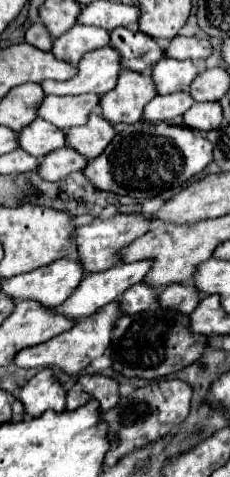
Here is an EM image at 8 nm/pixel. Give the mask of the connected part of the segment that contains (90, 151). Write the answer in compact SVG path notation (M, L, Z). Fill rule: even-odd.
M94 111L86 125L68 129L66 139L68 145L74 147L78 153L84 153L88 159L94 159L104 151L104 147L112 141L114 135L116 131L112 123L108 123L98 111Z

